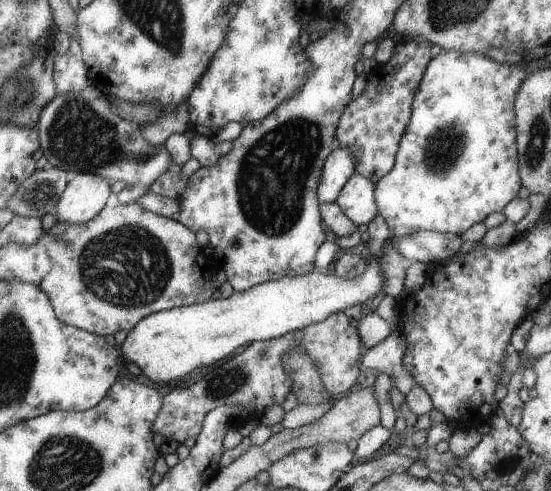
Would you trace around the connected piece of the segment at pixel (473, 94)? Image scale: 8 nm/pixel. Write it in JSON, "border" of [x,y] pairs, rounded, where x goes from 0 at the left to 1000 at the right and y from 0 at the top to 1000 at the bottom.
{"border":[[[797,102],[795,112],[784,118],[784,126],[775,132],[770,159],[762,167],[760,183],[751,200],[748,216],[748,236],[739,269],[724,293],[724,310],[719,314],[719,334],[710,350],[688,371],[681,371],[682,413],[688,436],[699,446],[706,468],[717,487],[726,487],[739,479],[755,475],[760,468],[786,468],[793,473],[822,473],[837,479],[855,460],[873,454],[891,434],[911,430],[931,403],[938,403],[938,391],[946,387],[944,330],[938,330],[938,301],[935,301],[935,208],[944,175],[958,155],[956,147],[966,143],[962,130],[946,128],[929,132],[907,128],[895,116],[886,116],[877,108],[844,108],[837,104]]]}

